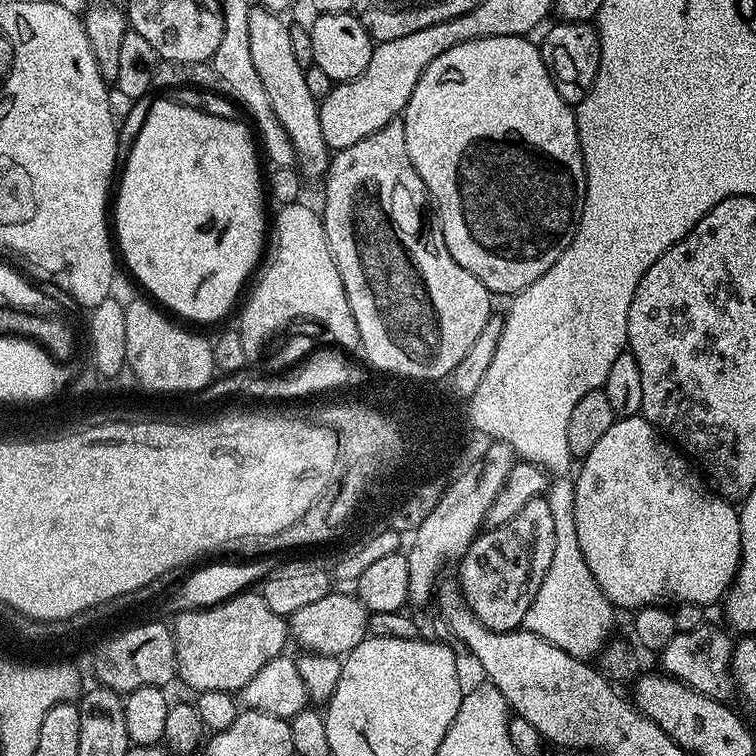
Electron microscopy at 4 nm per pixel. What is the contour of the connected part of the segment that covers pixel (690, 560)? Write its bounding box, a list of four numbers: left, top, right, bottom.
[574,415,740,610]

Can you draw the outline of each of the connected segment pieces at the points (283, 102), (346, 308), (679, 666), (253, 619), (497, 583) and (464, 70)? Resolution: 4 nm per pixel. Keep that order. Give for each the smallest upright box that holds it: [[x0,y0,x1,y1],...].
[[249,6,330,181],[238,202,360,362],[659,622,734,702],[171,590,290,694],[460,498,554,632],[402,36,586,298]]

